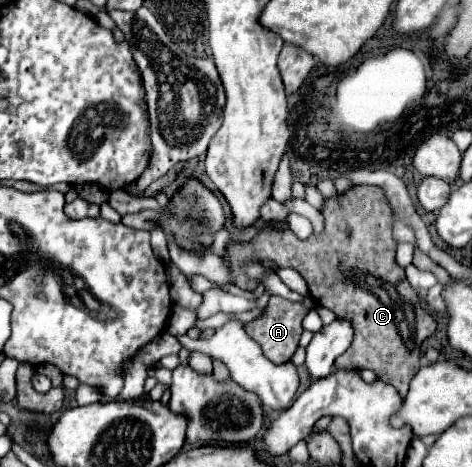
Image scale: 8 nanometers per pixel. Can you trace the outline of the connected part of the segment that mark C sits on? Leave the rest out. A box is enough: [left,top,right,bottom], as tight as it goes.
[225,185,437,397]

